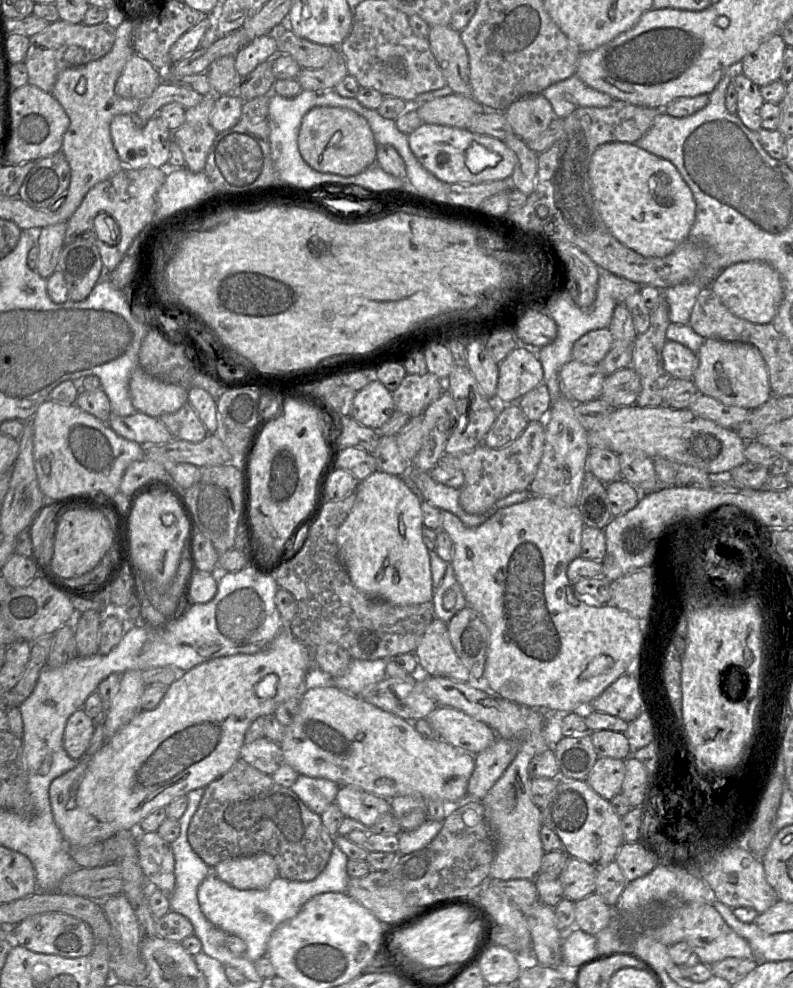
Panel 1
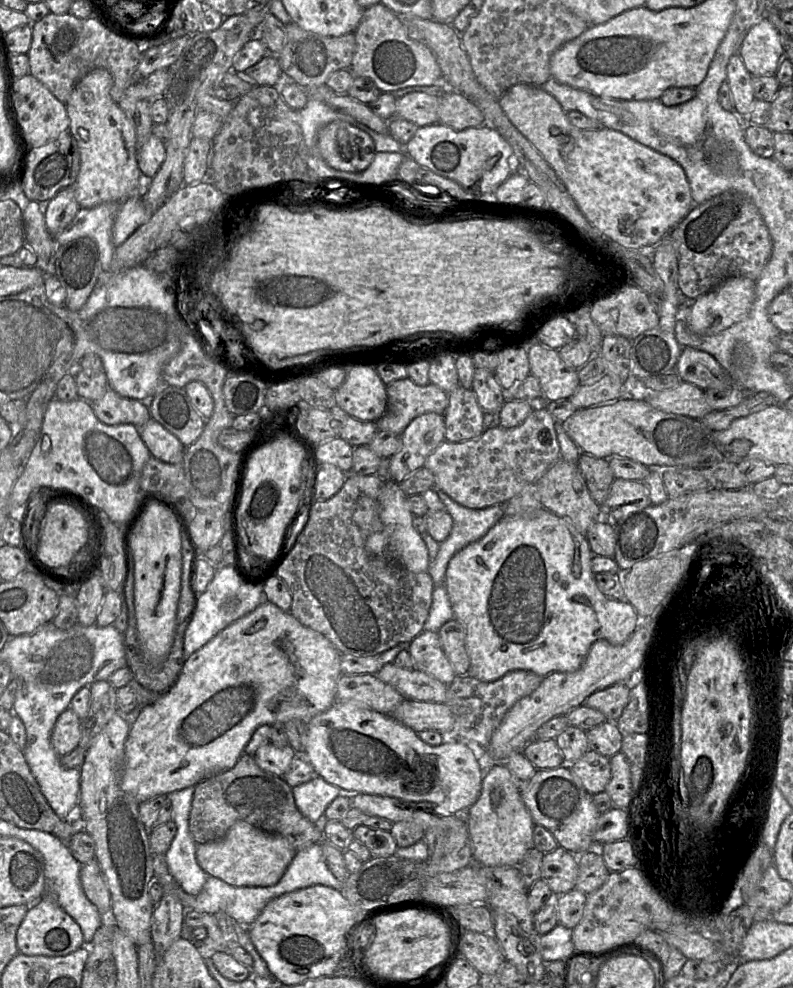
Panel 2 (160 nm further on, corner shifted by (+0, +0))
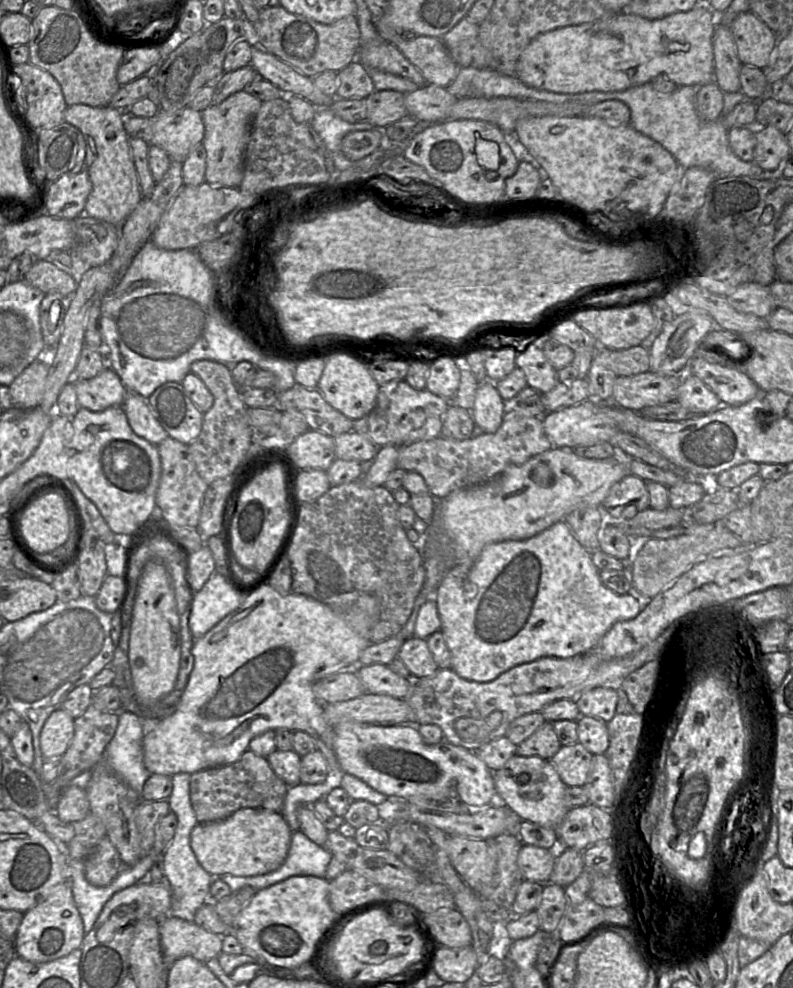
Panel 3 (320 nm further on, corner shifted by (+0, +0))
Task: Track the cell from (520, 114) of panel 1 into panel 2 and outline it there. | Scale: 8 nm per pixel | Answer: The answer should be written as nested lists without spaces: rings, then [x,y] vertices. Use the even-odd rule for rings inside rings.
[[[513,85],[498,101],[511,123],[529,140],[564,183],[588,222],[609,240],[630,249],[655,247],[693,208],[685,172],[669,156],[616,130],[604,127],[592,130],[576,128],[558,101],[540,86]]]

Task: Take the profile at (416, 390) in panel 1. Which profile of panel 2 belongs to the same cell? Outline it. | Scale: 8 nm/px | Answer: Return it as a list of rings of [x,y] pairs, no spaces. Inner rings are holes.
[[[406,377],[387,384],[386,391],[386,410],[375,422],[378,430],[395,435],[401,435],[417,416],[429,412],[444,414],[448,406],[448,392],[431,382],[420,386]]]

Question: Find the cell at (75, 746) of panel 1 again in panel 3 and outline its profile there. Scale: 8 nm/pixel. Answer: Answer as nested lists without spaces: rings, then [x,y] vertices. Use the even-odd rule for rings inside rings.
[[[58,709],[45,721],[40,733],[40,750],[45,759],[62,757],[74,737],[75,719]]]

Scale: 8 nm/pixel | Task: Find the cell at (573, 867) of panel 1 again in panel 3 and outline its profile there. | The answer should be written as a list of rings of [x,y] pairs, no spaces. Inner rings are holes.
[[[523,845],[519,851],[517,864],[524,880],[540,884],[549,883],[555,859],[562,851],[548,850],[533,845]]]

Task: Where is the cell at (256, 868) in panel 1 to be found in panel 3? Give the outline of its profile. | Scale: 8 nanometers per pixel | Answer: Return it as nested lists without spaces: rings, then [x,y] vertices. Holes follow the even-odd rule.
[[[247,807],[221,820],[197,823],[190,833],[190,846],[200,865],[211,875],[256,876],[275,871],[283,864],[291,835],[281,813]]]

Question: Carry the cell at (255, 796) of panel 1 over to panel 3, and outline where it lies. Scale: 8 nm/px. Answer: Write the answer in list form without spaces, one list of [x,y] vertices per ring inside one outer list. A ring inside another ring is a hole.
[[[249,749],[232,764],[208,768],[191,774],[190,801],[198,823],[207,823],[228,817],[241,808],[261,808],[282,814],[289,786],[271,768],[266,757]]]

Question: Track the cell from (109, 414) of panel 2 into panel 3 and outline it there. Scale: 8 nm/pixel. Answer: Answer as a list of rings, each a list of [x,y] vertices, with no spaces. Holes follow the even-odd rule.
[[[106,366],[91,379],[72,379],[79,407],[93,412],[103,411],[111,406],[122,406],[127,396],[127,388],[117,373]]]

